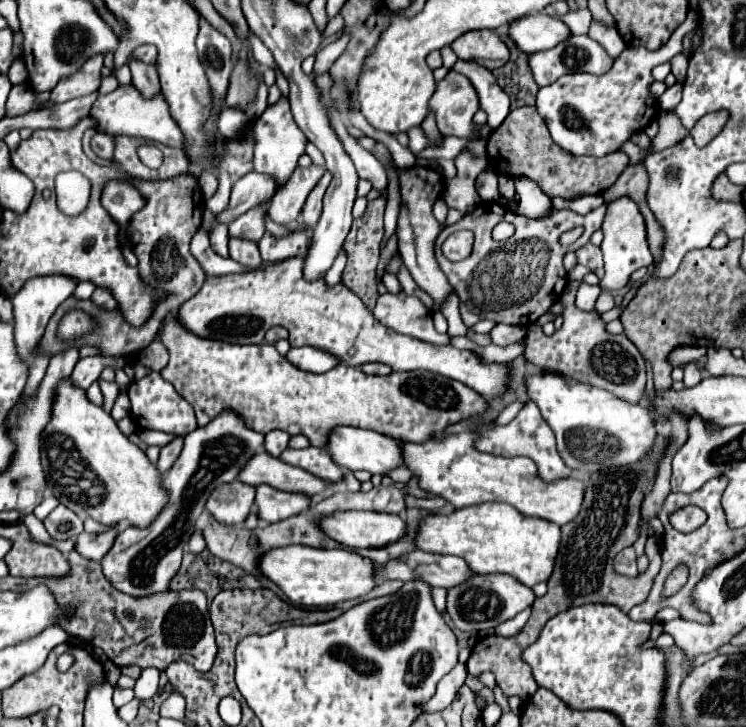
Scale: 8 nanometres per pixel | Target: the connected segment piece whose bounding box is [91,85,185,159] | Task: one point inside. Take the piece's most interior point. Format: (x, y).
(124, 112)

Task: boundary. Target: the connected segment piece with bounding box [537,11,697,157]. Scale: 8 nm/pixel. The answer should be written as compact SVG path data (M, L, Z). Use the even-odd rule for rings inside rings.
M689 11L687 19L673 33L673 37L657 51L627 47L603 75L569 73L559 77L553 85L541 87L537 93L537 111L547 123L553 141L573 155L605 157L619 151L633 133L643 131L659 115L659 101L651 95L649 87L655 81L651 69L659 63L671 61L683 51L685 33L697 27L697 13Z

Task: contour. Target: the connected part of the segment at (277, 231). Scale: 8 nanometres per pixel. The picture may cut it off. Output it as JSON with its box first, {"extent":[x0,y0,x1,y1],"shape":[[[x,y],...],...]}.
{"extent":[265,214,299,237],"shape":[[[268,214],[265,216],[265,227],[266,231],[269,231],[275,237],[285,237],[285,235],[289,235],[291,231],[294,231],[298,227],[299,223],[294,225],[294,229],[288,226],[283,226],[276,224],[273,222]]]}

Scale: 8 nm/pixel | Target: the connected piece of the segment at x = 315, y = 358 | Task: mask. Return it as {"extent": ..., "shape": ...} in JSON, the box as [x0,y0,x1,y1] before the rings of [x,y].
{"extent":[287,347,339,373],"shape":[[[299,347],[299,349],[291,349],[287,353],[287,359],[303,369],[303,371],[311,371],[311,373],[325,373],[329,369],[333,369],[337,363],[339,363],[339,357],[333,357],[333,353],[327,353],[323,349],[317,349],[317,347]]]}

